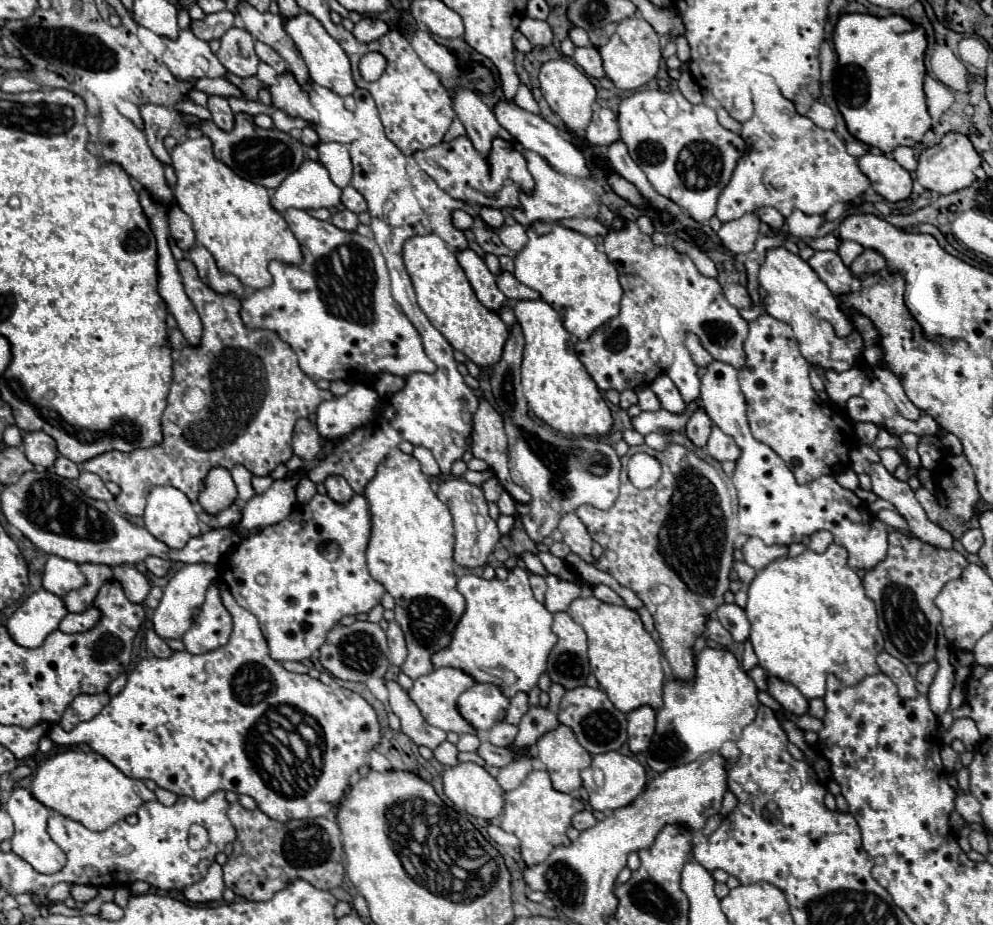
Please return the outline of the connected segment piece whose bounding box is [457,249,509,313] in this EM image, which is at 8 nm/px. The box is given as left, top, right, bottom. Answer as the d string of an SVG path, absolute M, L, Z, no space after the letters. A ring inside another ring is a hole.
M465 249L465 253L457 253L457 261L467 273L467 279L477 295L477 299L493 313L499 313L509 301L507 297L497 289L495 275L487 269L485 261L473 253L471 249Z

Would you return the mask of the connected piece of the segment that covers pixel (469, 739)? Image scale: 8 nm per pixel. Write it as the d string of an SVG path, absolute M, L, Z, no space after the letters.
M467 733L467 735L461 735L461 739L459 739L459 743L457 743L457 749L459 749L459 751L477 751L479 745L481 745L479 735Z

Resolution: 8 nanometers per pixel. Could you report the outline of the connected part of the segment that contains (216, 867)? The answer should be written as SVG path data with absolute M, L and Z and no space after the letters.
M213 863L205 879L185 887L183 895L191 903L209 903L209 901L219 901L223 897L223 889L225 889L223 869L219 863Z

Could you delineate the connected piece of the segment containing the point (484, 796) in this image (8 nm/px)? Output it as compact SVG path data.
M459 763L443 773L443 791L457 809L481 817L495 819L503 809L503 789L497 781L475 763Z

